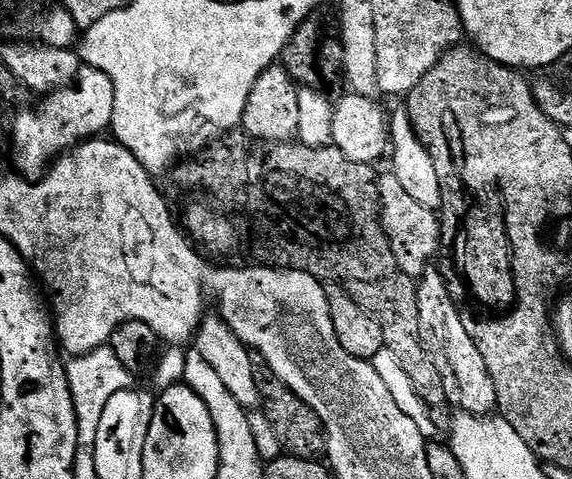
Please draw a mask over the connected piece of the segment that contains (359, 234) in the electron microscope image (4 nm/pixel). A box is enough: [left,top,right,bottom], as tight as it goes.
[177,132,452,427]

